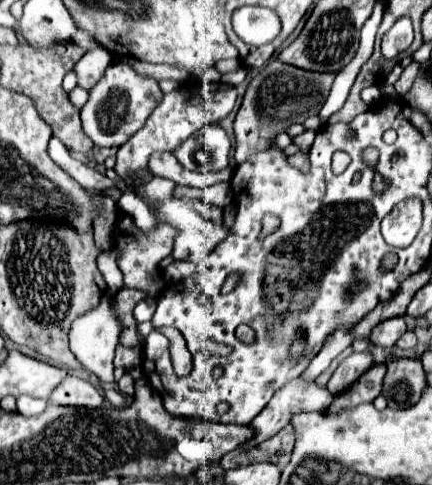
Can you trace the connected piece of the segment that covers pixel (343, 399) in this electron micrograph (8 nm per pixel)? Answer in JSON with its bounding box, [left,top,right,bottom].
[329,365,385,413]

